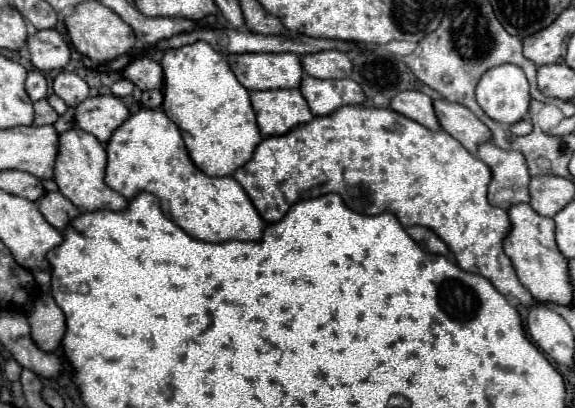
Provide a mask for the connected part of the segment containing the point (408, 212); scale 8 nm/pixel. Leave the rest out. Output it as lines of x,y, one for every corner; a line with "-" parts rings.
345,105
331,115
313,117
313,121
301,123
285,135
265,137
255,147
253,157
233,173
233,179
241,183
255,209
267,223
277,223
293,203
321,197
325,193
339,193
347,207
361,215
379,215
385,211
393,213
403,227
419,225
435,231
437,237
451,249
463,271
489,279
499,293
513,295
525,307
535,303
531,293
519,283
509,257
503,253
503,237
509,231
509,217
507,211
491,207
487,201
491,169
443,129
431,131
391,109

